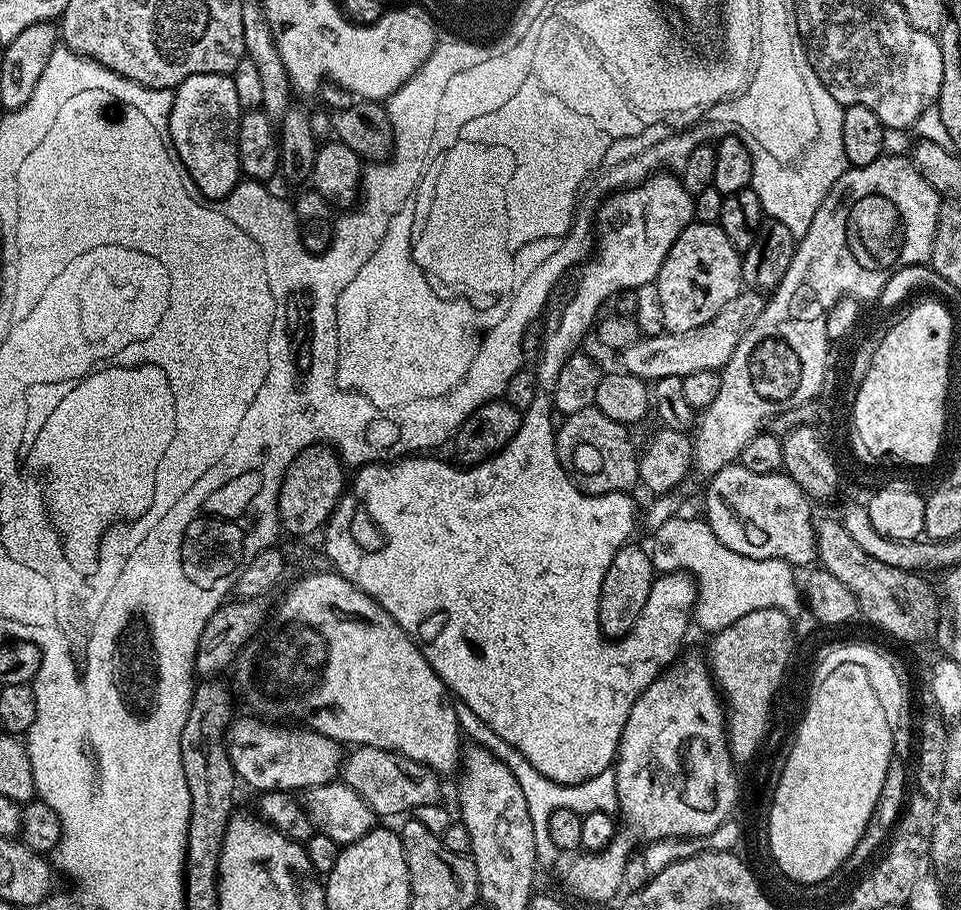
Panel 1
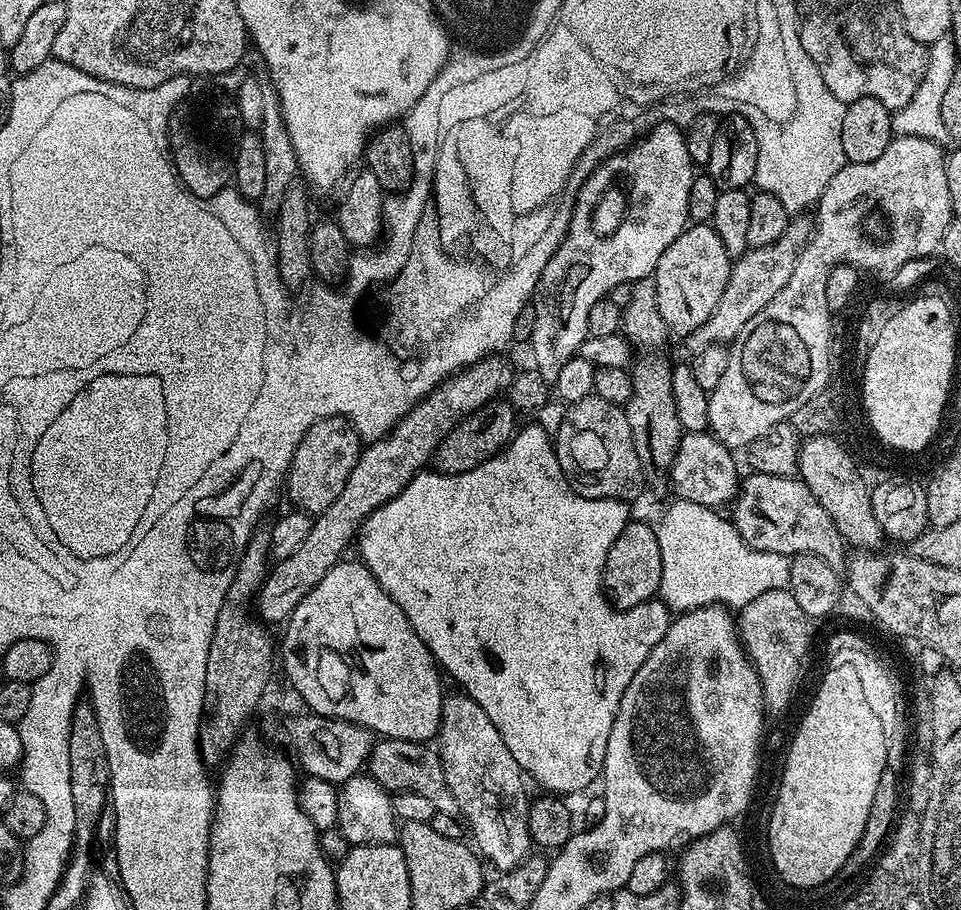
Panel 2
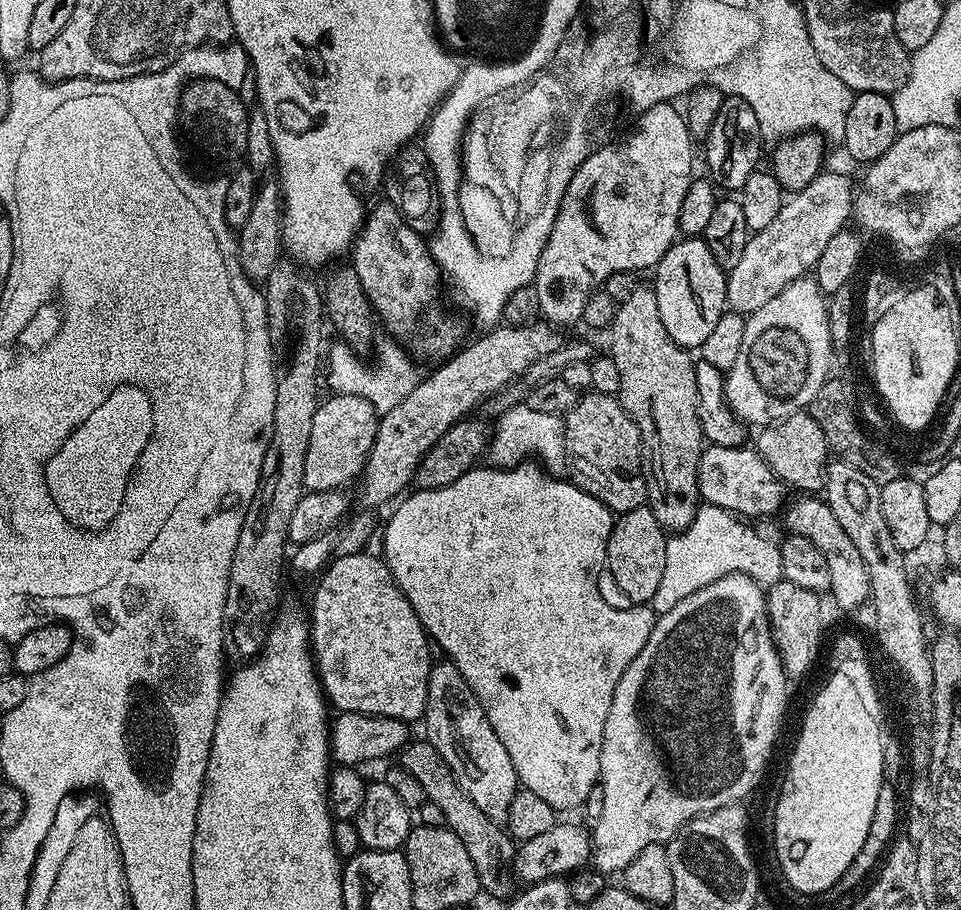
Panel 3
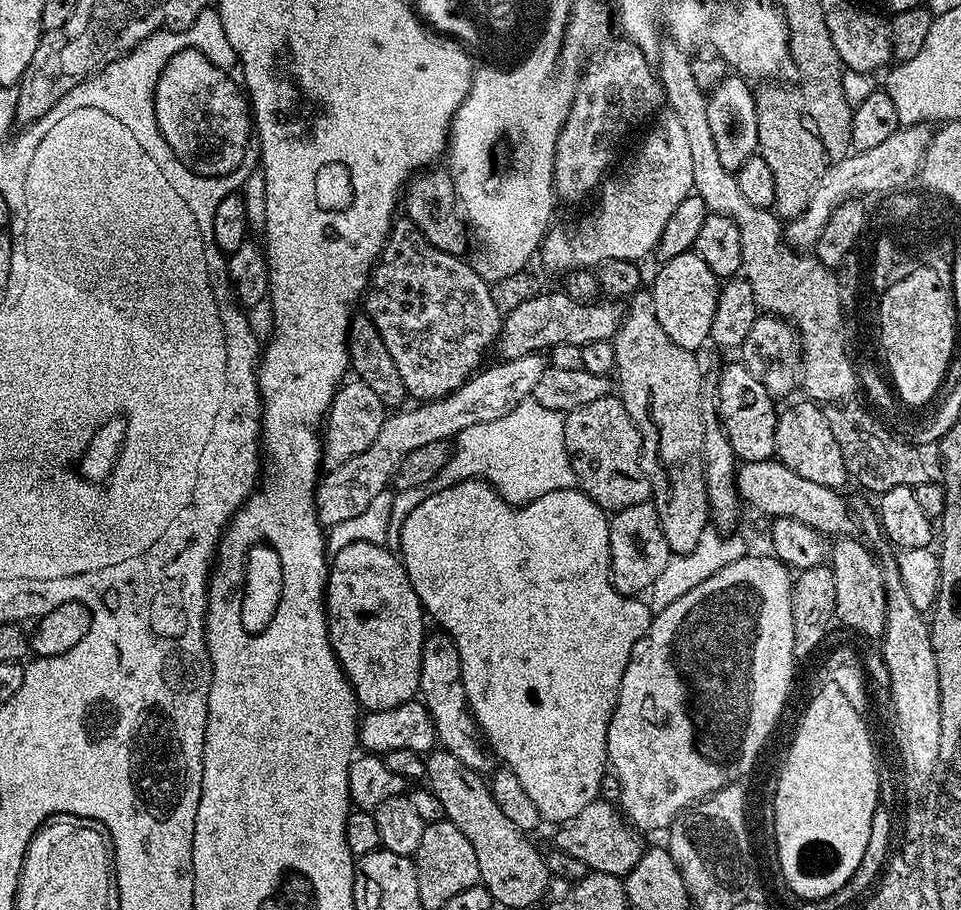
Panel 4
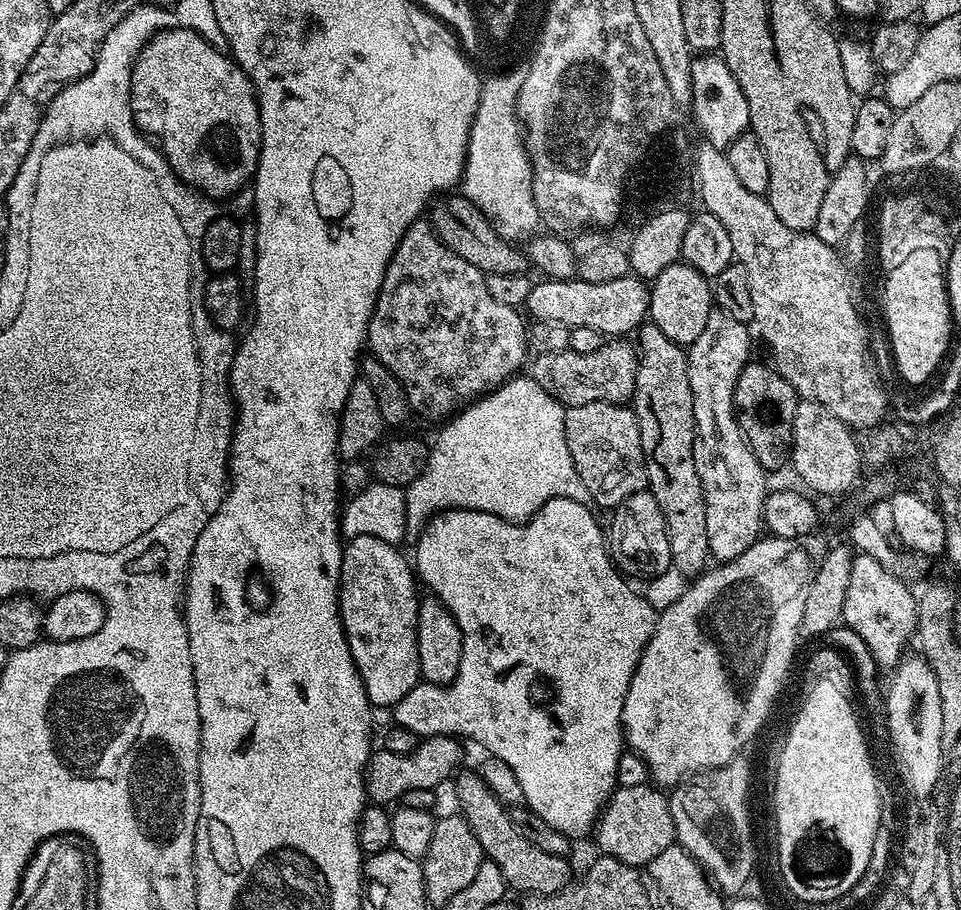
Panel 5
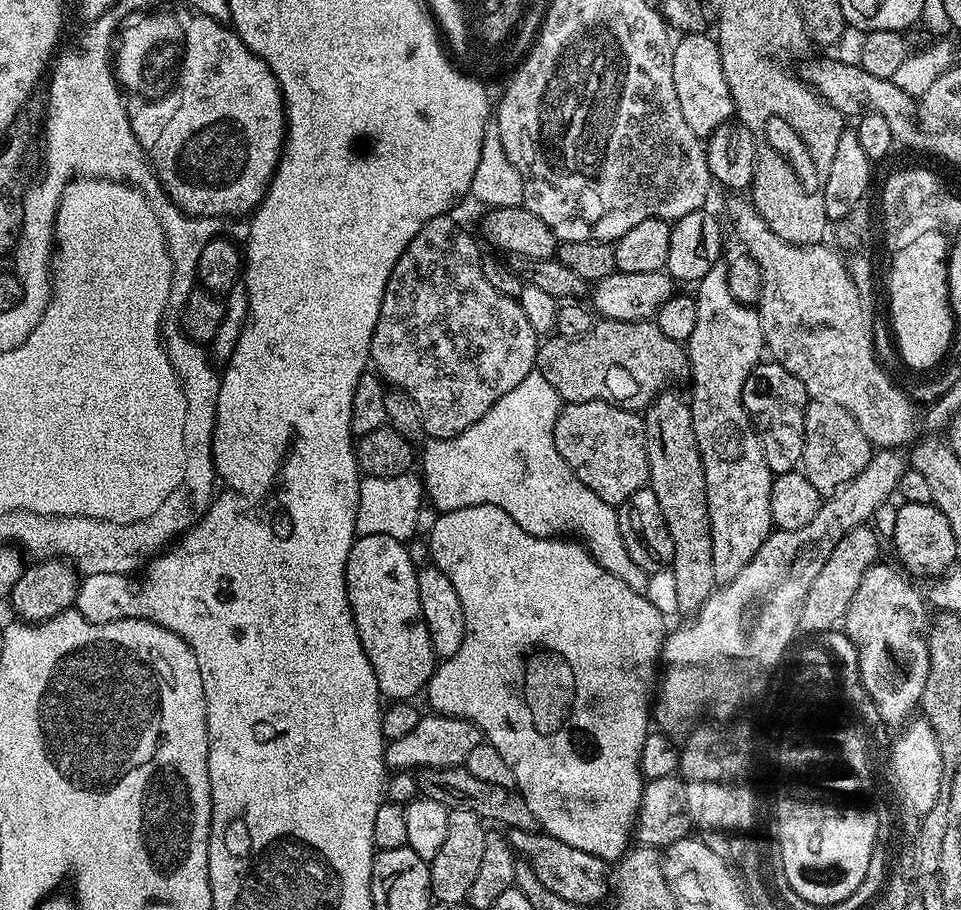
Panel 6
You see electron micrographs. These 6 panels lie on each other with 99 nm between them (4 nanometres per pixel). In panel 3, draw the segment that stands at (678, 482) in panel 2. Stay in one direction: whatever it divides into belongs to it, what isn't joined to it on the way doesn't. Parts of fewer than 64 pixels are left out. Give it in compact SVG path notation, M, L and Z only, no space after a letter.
M708 444L698 462L698 490L703 503L713 504L741 518L772 516L776 511L777 515L786 504L786 485L752 446L731 448Z

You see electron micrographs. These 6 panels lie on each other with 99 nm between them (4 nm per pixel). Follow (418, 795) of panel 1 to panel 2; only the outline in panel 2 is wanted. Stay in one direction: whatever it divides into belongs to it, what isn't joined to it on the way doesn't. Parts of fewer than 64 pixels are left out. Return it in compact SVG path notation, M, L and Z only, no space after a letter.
M380 738L373 743L372 752L366 763L367 775L374 777L389 794L397 792L413 792L422 794L422 798L434 802L436 811L442 814L457 815L454 794L450 794L450 786L446 782L444 767L440 761L439 751L435 747L419 740L390 740Z

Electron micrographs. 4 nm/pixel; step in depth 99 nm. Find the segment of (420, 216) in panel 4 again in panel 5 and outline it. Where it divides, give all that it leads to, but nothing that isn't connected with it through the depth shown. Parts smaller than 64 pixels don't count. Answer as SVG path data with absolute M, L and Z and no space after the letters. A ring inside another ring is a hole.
M444 194L431 205L430 223L436 237L454 250L470 266L478 266L478 270L487 275L522 275L529 271L527 255L516 249L517 245L510 240L503 240L498 235L491 222L463 194ZM457 195L457 196L456 196ZM432 212L432 216L431 216Z

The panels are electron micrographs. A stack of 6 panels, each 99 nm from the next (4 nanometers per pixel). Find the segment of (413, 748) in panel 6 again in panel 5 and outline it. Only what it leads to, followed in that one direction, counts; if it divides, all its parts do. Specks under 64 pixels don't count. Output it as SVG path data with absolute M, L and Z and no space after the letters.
M434 736L421 739L414 751L402 756L387 750L377 751L368 762L367 799L381 806L392 806L403 801L406 790L439 789L439 784L443 780L451 781L454 773L461 767L460 759L464 756L463 746L465 747L456 736Z

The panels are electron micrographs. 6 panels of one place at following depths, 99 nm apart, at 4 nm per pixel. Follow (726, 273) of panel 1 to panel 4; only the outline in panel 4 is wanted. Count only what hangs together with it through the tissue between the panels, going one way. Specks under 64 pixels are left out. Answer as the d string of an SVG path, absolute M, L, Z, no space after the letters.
M694 250L678 254L678 258L670 258L659 266L661 268L650 285L654 314L658 314L658 322L662 330L666 330L670 342L696 352L704 343L709 343L712 335L716 299L720 293L718 277L712 273L710 266L706 266L706 262L702 262L702 258L698 258Z

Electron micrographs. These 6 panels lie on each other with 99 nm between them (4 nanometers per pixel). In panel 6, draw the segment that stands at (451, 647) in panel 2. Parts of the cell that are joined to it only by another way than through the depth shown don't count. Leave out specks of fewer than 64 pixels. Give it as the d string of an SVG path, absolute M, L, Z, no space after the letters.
M466 506L435 518L437 520L432 524L432 533L428 536L428 548L432 551L430 560L454 585L454 591L462 602L462 614L466 614L466 634L462 638L462 646L458 646L458 654L437 663L435 672L428 679L426 697L432 707L429 709L442 716L461 716L463 720L471 720L480 727L483 739L492 744L494 750L502 754L502 762L514 770L515 789L534 812L539 827L549 836L566 842L566 846L586 850L586 854L594 854L605 862L613 862L624 851L624 855L629 851L628 839L633 839L636 811L640 808L644 793L646 781L640 775L640 751L650 731L650 697L658 684L666 617L650 606L644 593L630 590L622 578L614 578L614 574L602 570L583 543L572 538L531 536L522 530L522 526L518 526L518 522L514 522L514 518L510 518L510 514L506 514L506 510L498 510L498 506Z

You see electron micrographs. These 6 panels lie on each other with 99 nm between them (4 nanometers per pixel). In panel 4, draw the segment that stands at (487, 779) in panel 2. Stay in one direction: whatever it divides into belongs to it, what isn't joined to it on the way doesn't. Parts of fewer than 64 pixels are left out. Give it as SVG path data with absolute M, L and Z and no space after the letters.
M429 631L424 637L419 699L433 718L439 747L454 754L454 758L458 758L458 762L462 762L470 770L481 774L491 773L494 768L493 757L486 747L486 741L472 716L472 711L468 709L466 686L462 682L462 658L458 654L458 646L447 632L435 631Z

